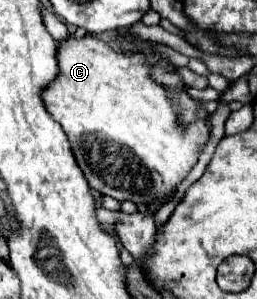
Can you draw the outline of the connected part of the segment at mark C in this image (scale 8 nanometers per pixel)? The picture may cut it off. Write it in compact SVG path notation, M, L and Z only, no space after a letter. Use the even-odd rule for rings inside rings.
M71 35L69 39L61 41L57 51L57 65L59 75L41 91L41 97L45 109L63 127L77 165L87 177L91 189L101 195L115 197L117 201L129 199L133 203L147 205L155 199L161 199L165 203L175 187L193 169L199 153L209 141L211 125L203 117L203 113L197 123L181 127L177 117L177 105L169 101L165 89L149 77L151 67L143 61L143 57L113 51L105 41L93 35L85 35L81 39Z

